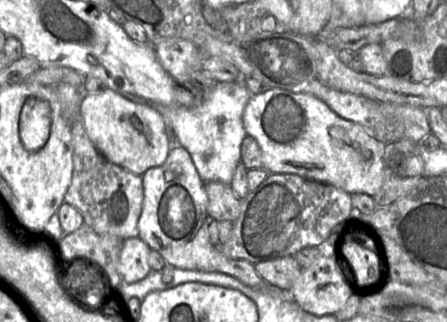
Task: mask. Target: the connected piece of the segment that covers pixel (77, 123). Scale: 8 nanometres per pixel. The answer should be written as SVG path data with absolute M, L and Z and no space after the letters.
M81 118L72 120L73 173L64 202L76 207L84 223L96 233L118 236L122 239L138 237L138 222L143 206L142 175L137 175L107 160L90 140Z

